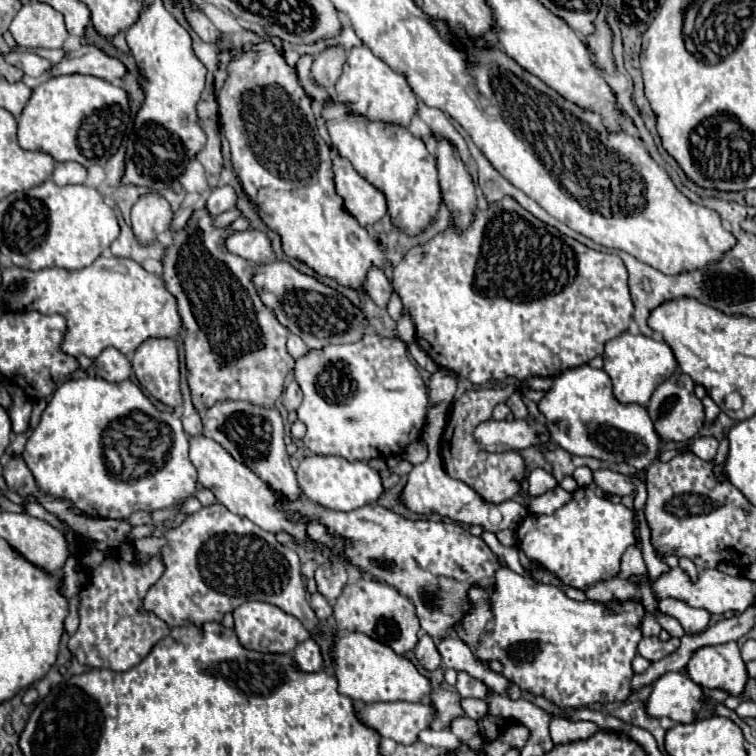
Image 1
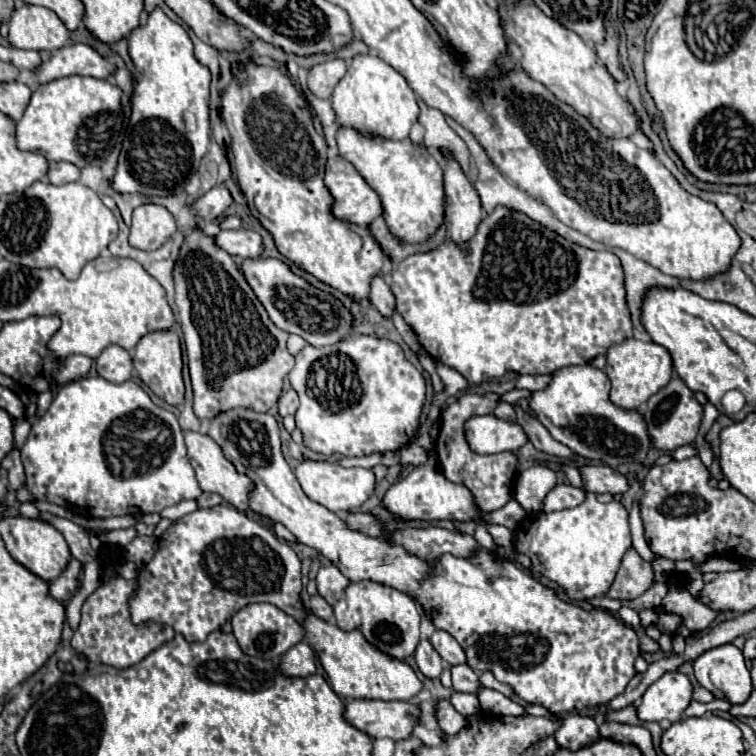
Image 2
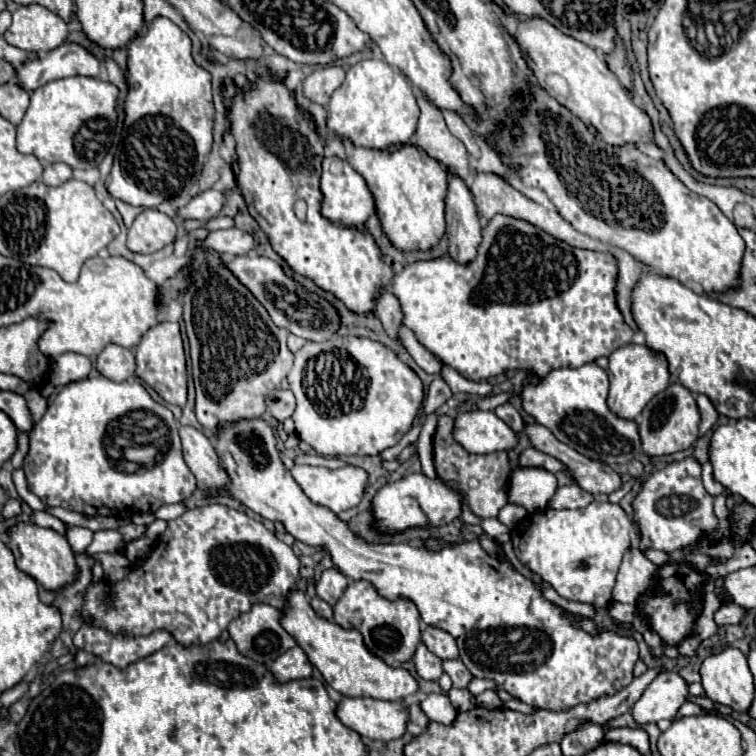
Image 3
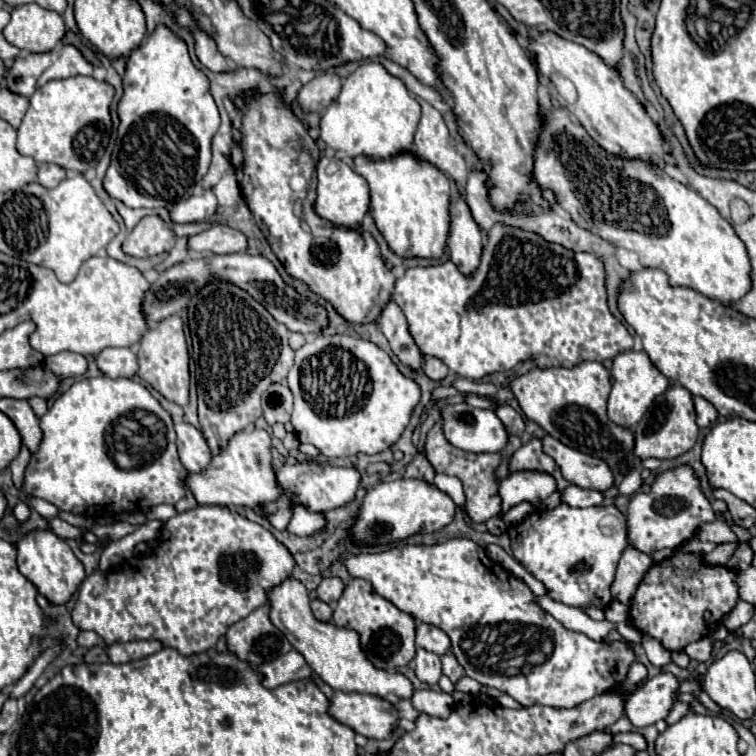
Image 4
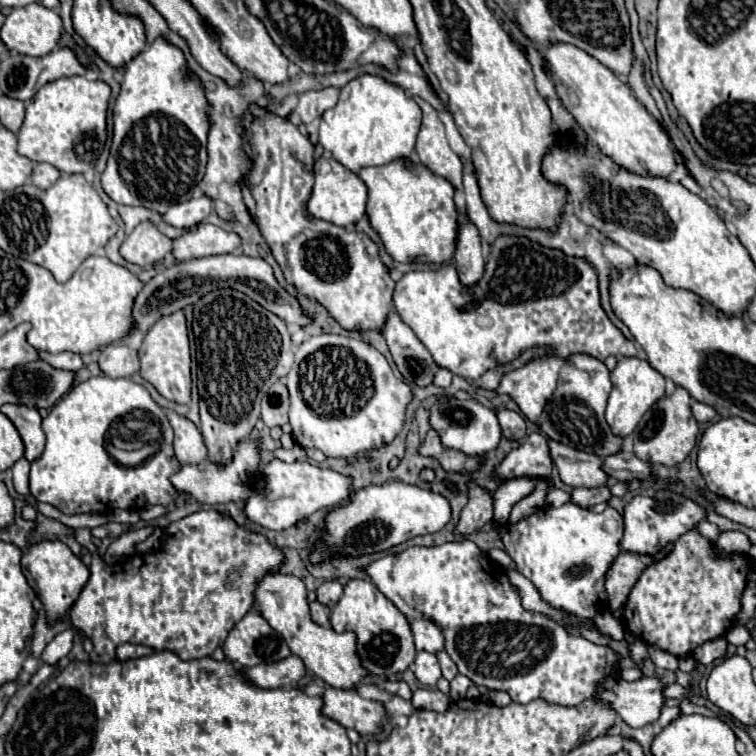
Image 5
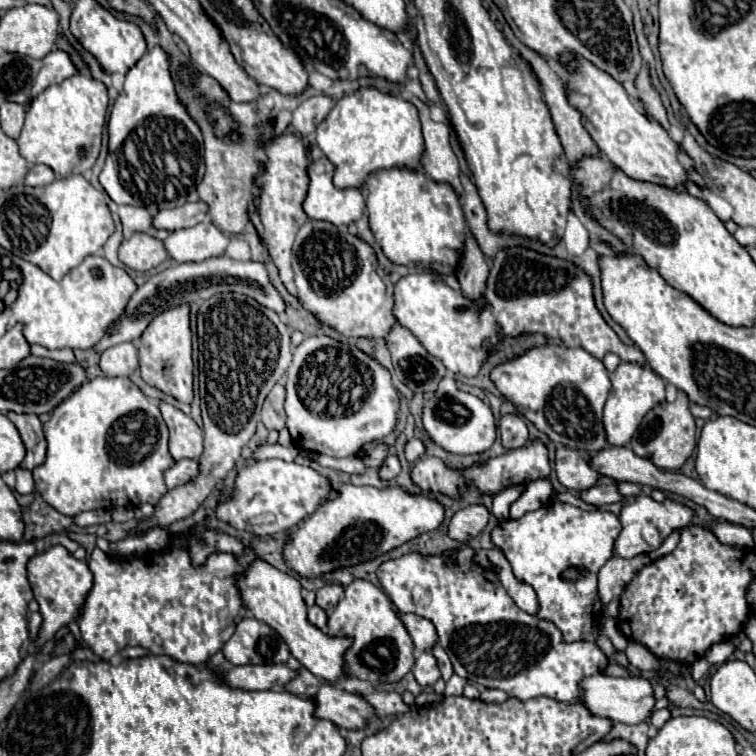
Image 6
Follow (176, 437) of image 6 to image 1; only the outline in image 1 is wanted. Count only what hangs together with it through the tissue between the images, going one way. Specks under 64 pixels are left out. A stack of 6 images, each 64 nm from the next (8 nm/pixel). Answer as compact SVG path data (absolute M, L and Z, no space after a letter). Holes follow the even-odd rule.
M192 436L190 438L190 462L196 466L198 470L198 482L202 484L202 488L210 490L220 504L224 504L230 512L246 516L248 520L252 520L254 524L258 524L260 528L268 530L268 532L290 532L292 536L296 536L298 540L302 540L308 548L314 548L314 544L306 542L304 538L304 524L296 524L290 522L284 516L284 508L276 506L276 494L272 494L266 484L262 484L262 480L258 480L258 476L254 476L254 472L250 472L250 468L246 468L244 464L238 464L218 442L214 442L212 438L206 436Z

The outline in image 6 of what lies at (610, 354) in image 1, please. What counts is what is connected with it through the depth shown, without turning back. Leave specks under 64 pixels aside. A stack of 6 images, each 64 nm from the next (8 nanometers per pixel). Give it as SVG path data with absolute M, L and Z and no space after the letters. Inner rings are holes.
M620 362L620 366L610 374L612 390L604 406L604 430L606 440L610 446L626 446L630 438L634 436L636 428L640 426L646 412L650 412L654 406L664 402L664 380L656 376L652 370L646 370L638 364L626 364Z

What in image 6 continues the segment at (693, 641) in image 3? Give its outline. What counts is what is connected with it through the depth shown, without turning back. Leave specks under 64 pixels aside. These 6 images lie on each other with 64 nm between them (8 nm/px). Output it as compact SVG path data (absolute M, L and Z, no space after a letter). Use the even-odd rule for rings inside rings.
M726 640L726 642L722 642L722 644L714 644L714 648L710 648L710 652L706 652L706 660L708 660L710 664L724 664L734 652L736 652L734 642Z

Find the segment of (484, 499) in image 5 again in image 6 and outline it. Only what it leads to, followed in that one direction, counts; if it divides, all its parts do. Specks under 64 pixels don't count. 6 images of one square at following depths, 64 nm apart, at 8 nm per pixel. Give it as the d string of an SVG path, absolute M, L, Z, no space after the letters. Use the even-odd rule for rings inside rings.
M466 506L460 512L456 512L448 526L448 536L456 542L468 544L472 538L476 538L484 526L488 524L490 512L484 506Z

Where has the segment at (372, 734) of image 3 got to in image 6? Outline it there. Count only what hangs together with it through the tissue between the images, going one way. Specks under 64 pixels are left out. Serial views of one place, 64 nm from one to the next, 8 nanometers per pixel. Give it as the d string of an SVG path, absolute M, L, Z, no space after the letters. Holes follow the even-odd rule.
M328 682L320 684L318 692L310 698L316 706L314 716L330 720L338 728L362 728L362 724L368 724L374 718L374 712L364 698L336 688Z

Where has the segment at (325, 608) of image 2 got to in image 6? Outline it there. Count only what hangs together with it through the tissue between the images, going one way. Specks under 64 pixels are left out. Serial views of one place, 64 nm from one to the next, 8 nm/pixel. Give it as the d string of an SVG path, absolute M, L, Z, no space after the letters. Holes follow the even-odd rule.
M312 606L312 608L308 608L308 620L310 620L310 624L314 624L316 628L320 628L322 632L326 632L326 612L322 610L322 608L318 608L318 606Z

